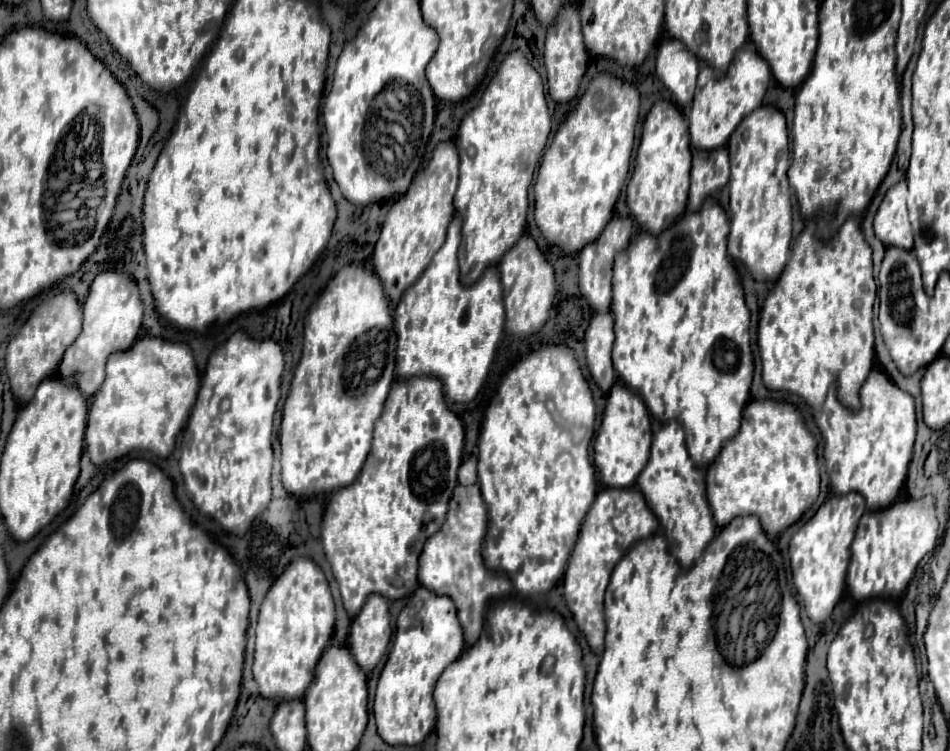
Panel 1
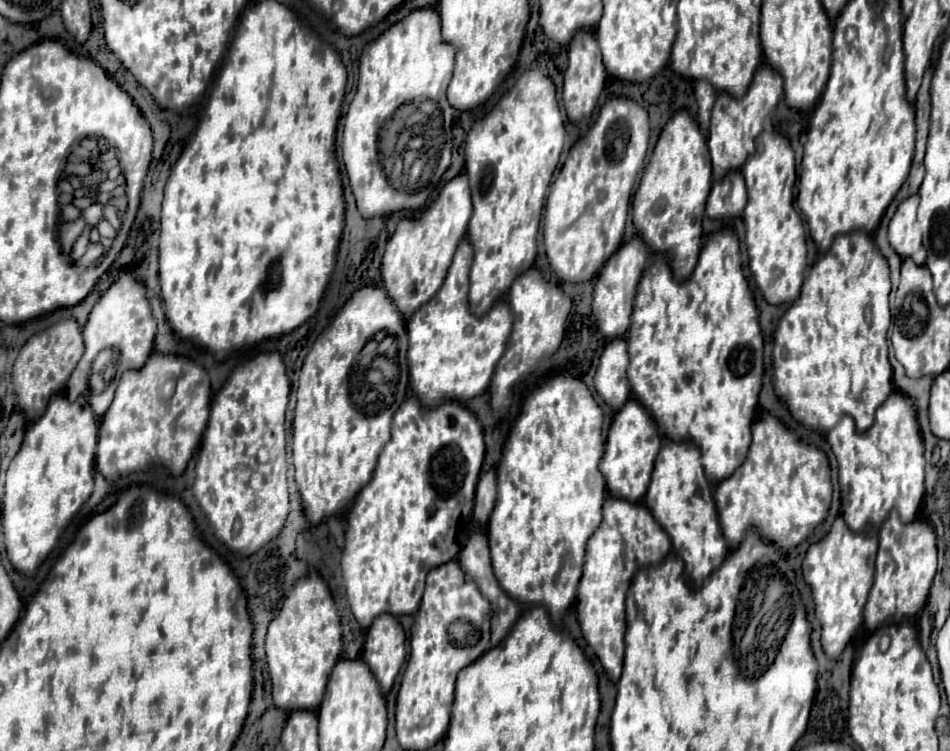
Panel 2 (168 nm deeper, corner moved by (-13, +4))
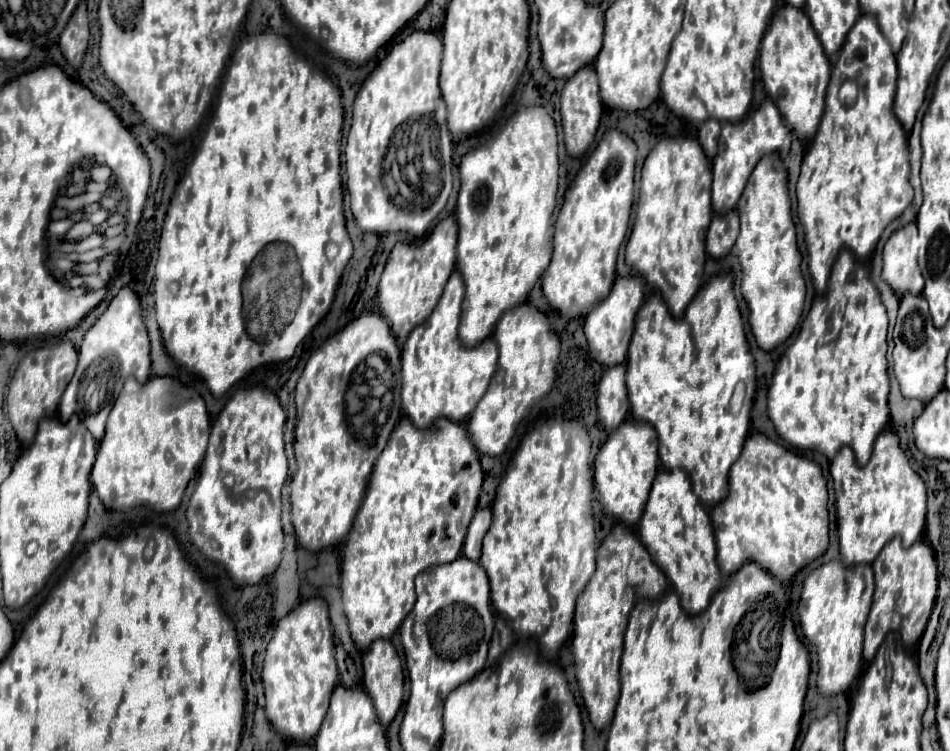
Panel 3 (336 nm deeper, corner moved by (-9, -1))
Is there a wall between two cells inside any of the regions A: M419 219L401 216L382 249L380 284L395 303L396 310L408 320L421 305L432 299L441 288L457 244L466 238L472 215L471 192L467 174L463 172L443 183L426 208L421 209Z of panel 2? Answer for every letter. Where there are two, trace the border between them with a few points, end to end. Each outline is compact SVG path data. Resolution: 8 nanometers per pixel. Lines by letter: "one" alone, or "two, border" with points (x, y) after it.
A: one

